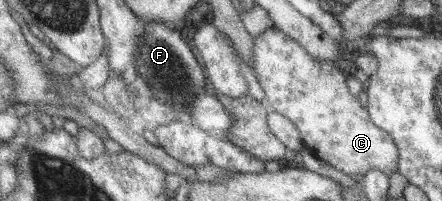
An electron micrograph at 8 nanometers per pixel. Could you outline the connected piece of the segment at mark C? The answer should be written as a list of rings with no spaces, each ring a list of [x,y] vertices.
[[[275,26],[253,38],[252,68],[265,92],[265,103],[270,110],[294,123],[306,148],[311,149],[318,159],[323,159],[353,179],[362,179],[367,171],[372,170],[382,171],[389,176],[397,171],[398,148],[388,133],[372,123],[367,107],[362,105],[358,97],[350,94],[346,73],[335,67],[335,63],[314,59],[301,43],[289,38]]]

